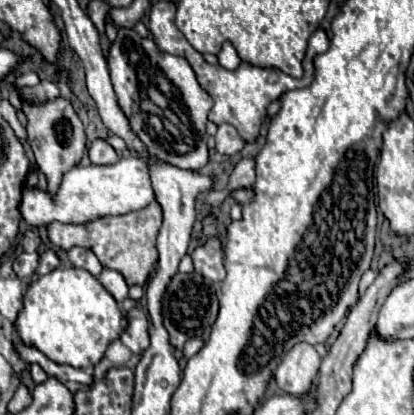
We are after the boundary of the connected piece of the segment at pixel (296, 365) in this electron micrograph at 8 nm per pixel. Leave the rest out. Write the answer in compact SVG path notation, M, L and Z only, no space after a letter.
M298 342L278 364L274 376L278 386L288 394L304 394L318 376L320 356L308 342Z

